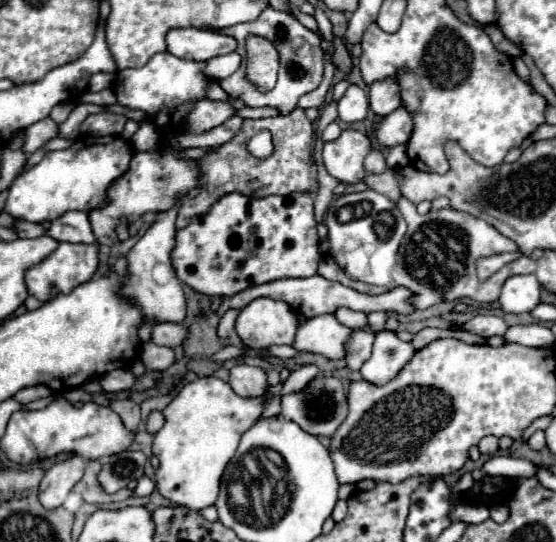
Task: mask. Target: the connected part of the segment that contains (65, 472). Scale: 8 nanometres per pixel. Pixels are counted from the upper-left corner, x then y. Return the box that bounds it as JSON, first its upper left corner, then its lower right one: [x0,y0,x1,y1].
[40,455,84,509]

